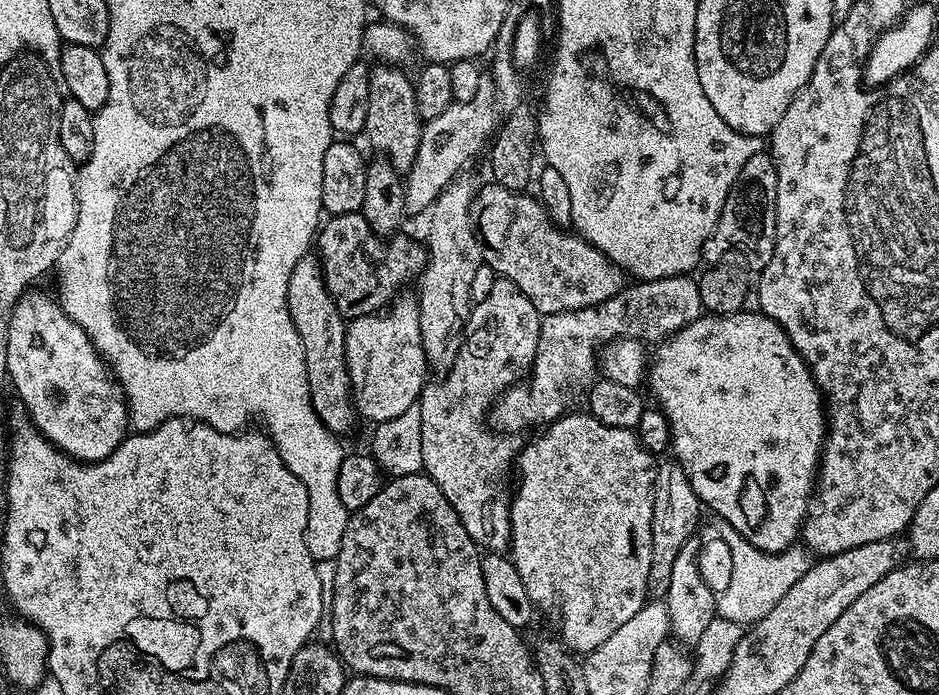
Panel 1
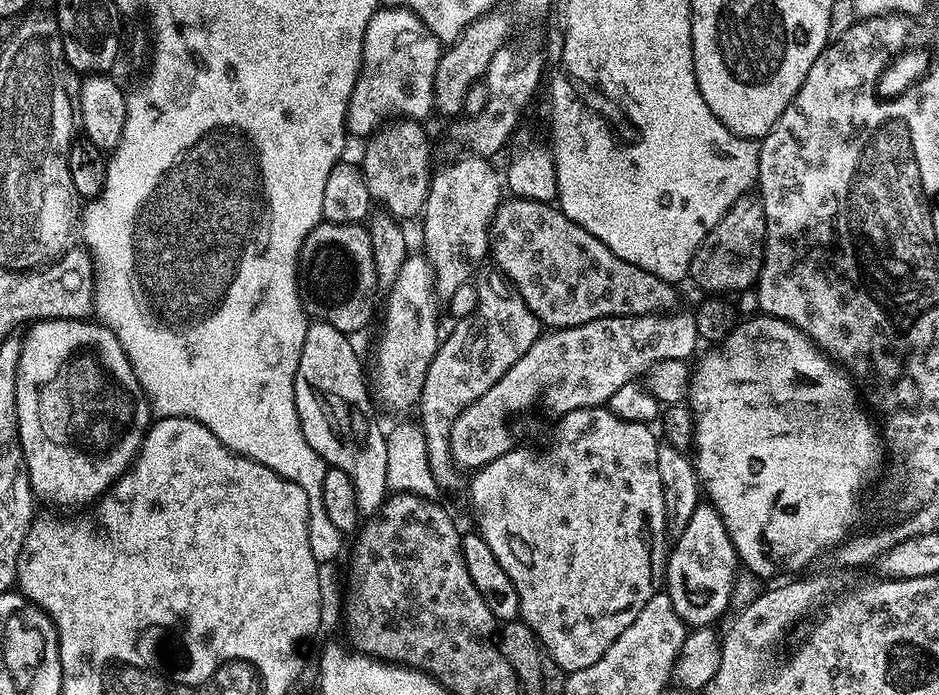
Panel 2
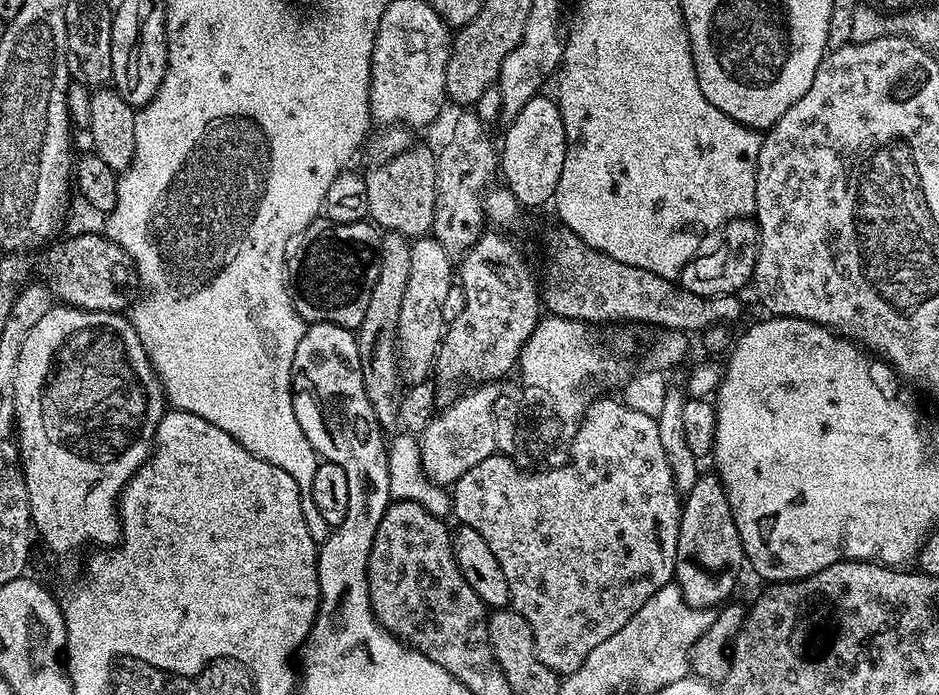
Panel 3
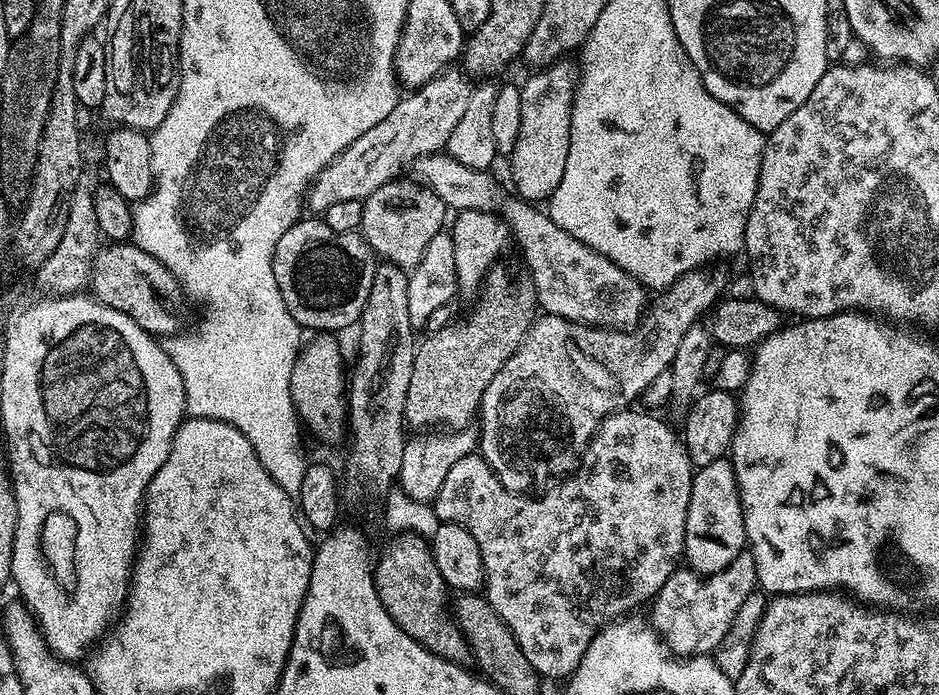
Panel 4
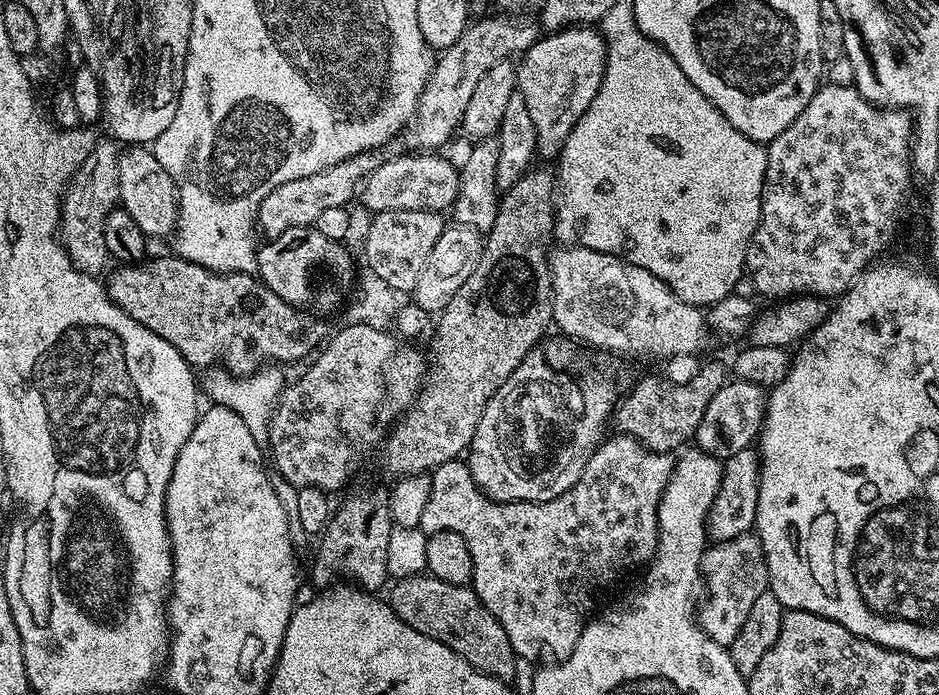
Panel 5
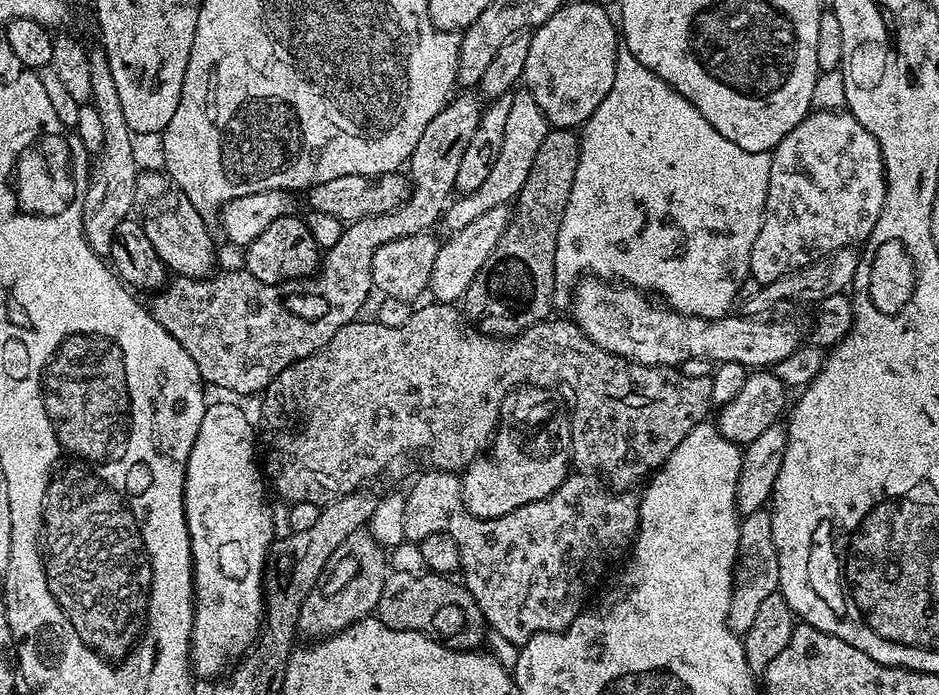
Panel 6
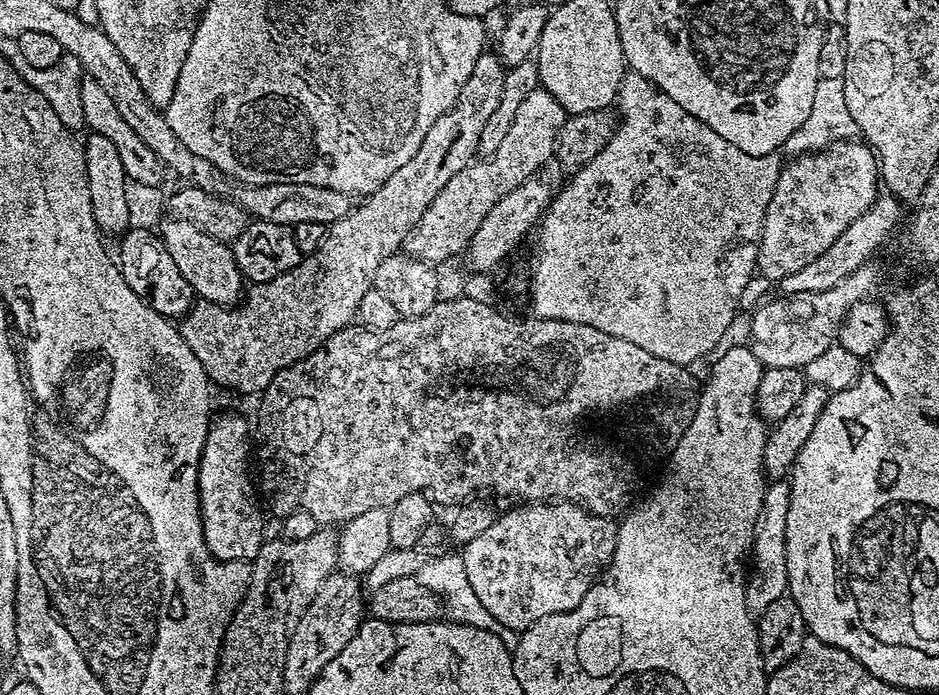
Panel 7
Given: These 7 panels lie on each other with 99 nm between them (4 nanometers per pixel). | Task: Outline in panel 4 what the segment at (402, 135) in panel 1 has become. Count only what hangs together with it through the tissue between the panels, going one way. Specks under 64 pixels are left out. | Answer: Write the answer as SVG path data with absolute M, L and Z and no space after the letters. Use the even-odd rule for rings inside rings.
M397 178L390 184L384 184L364 199L358 232L381 261L411 270L422 262L426 246L430 246L434 234L445 231L446 206L429 188L404 179Z

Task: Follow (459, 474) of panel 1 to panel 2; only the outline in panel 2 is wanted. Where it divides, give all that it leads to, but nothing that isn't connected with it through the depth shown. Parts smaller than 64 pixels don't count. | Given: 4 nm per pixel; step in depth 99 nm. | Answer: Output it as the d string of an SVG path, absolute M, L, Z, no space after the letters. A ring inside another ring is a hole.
M492 292L489 296L485 295L473 315L455 321L456 329L443 337L430 362L430 370L426 370L426 382L422 382L418 405L418 423L425 434L429 468L441 489L446 490L456 484L458 465L452 456L451 434L458 414L462 414L467 404L482 398L482 394L486 394L486 390L490 390L490 386L494 386L494 382L498 382L498 378L502 378L502 374L506 374L506 370L510 370L510 366L514 366L514 362L518 362L518 358L522 358L522 354L526 354L526 350L530 350L530 346L534 346L534 342L542 335L542 325L537 316L530 309L516 304L510 305L508 312L500 313L499 294Z

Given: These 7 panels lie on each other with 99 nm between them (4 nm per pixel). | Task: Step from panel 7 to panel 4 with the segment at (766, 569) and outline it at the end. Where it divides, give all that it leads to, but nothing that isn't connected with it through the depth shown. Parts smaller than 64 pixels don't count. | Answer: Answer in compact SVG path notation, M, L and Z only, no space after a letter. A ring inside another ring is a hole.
M751 551L734 558L728 568L712 575L699 575L692 570L677 570L654 598L651 627L664 641L667 651L680 658L691 658L704 647L714 650L732 627L738 610L752 592L757 591L756 563Z

